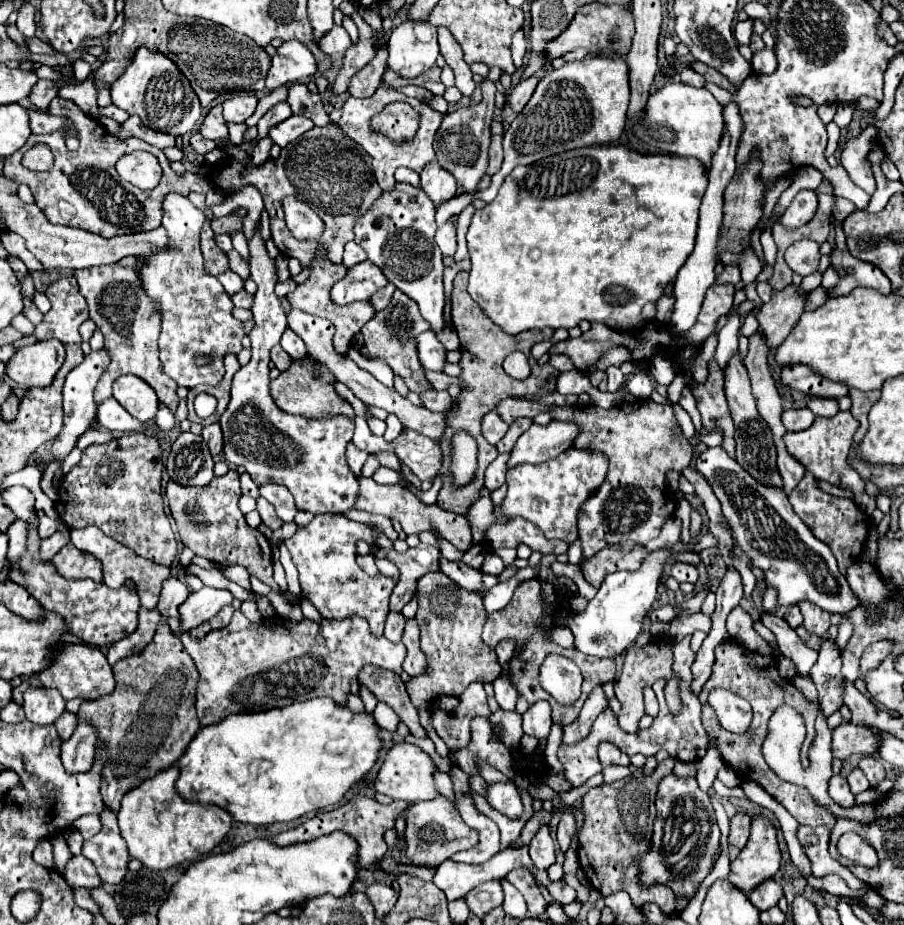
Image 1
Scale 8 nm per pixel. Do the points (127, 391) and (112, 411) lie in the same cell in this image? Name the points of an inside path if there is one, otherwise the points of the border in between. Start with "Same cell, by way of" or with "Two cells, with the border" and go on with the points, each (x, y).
Two cells, with the border (113, 397), (134, 418), (136, 418), (136, 420), (145, 423), (149, 420), (154, 419)

